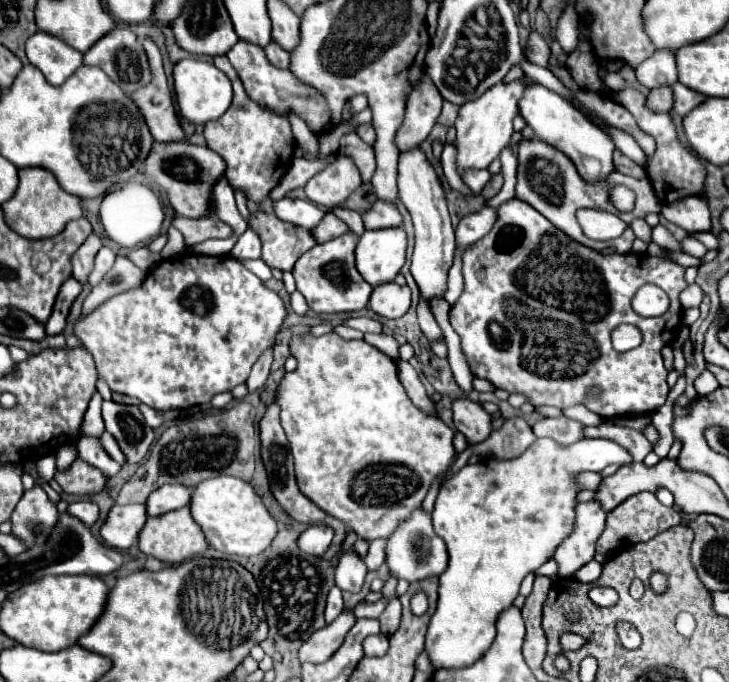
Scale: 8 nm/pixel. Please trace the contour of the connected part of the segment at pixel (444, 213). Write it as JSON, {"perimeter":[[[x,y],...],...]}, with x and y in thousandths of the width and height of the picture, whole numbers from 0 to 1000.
{"perimeter":[[[573,217],[549,226],[546,279],[568,326],[571,343],[568,343],[568,370],[565,370],[562,399],[576,422],[576,434],[584,443],[595,437],[609,437],[615,422],[612,408],[615,408],[615,396],[620,390],[620,372],[623,372],[623,334],[617,328],[617,314],[612,305],[604,261],[598,258],[595,243],[584,235],[584,229]]]}

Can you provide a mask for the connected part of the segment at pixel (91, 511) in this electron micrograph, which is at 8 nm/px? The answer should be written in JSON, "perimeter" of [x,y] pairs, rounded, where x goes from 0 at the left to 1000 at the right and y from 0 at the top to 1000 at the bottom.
{"perimeter":[[[102,736],[93,742],[93,754],[110,760],[118,771],[126,771],[134,762],[134,742],[129,736]]]}

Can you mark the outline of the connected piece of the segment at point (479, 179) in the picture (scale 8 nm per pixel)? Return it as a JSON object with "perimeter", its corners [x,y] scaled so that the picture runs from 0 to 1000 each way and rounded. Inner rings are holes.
{"perimeter":[[[642,249],[639,255],[636,255],[636,267],[653,282],[653,284],[658,284],[661,282],[661,276],[667,273],[667,267],[675,261],[675,255],[669,252],[669,249]]]}

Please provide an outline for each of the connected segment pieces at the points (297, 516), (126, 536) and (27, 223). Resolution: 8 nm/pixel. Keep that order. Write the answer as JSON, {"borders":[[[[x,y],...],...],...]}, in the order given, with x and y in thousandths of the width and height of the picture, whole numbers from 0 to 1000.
{"borders":[[[[373,592],[362,613],[357,616],[357,639],[359,639],[359,672],[362,672],[362,680],[365,680],[365,689],[368,689],[368,698],[370,698],[370,716],[373,716],[373,724],[376,730],[387,739],[387,745],[409,765],[417,765],[417,768],[433,768],[433,765],[442,765],[447,760],[444,748],[439,748],[431,736],[425,736],[406,713],[406,701],[403,701],[403,680],[401,680],[401,666],[398,666],[398,651],[392,645],[392,636],[384,625],[384,601],[379,592]]],[[[198,739],[154,742],[137,783],[148,801],[173,806],[189,792],[189,783],[198,774],[200,762],[203,762],[203,754]]],[[[27,246],[27,270],[16,293],[5,296],[3,308],[8,314],[11,331],[30,343],[33,349],[69,349],[88,337],[96,323],[112,320],[112,290],[93,284],[77,264],[77,258],[63,246]]]]}

